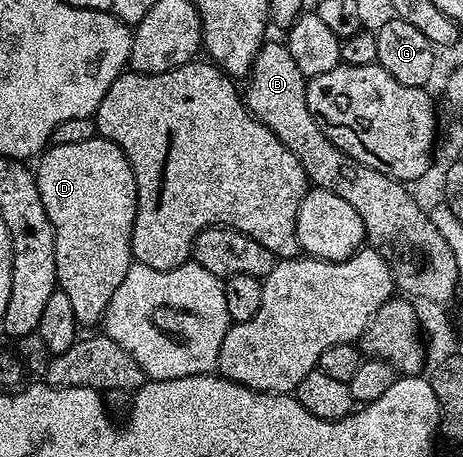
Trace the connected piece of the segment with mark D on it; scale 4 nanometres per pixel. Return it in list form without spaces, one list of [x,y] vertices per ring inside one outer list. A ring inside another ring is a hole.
[[[99,135],[86,139],[86,143],[66,143],[65,145],[52,145],[45,148],[44,152],[39,154],[36,163],[34,172],[36,174],[38,195],[42,195],[42,207],[46,207],[46,215],[50,219],[54,231],[54,263],[56,264],[57,286],[69,297],[70,303],[74,307],[77,326],[99,326],[103,322],[104,312],[110,303],[110,299],[114,299],[114,291],[118,291],[122,279],[126,279],[126,271],[134,263],[132,256],[132,228],[136,218],[136,180],[134,179],[134,171],[130,167],[124,152],[112,141],[108,141],[105,137]]]

